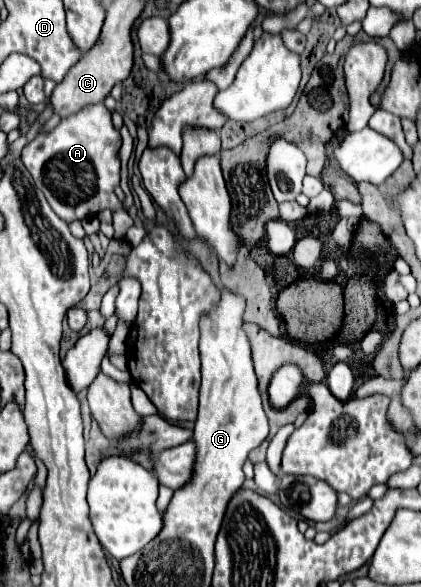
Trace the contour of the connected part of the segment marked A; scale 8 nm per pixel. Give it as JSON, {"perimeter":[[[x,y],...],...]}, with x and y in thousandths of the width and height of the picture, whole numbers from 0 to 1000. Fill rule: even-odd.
{"perimeter":[[[221,177],[150,201],[121,225],[88,228],[55,252],[50,273],[126,361],[164,382],[173,375],[197,375],[202,368],[226,368],[249,354],[287,361],[287,344],[268,327],[283,313],[287,290],[283,252],[287,228],[264,211],[264,191],[245,177]]]}

